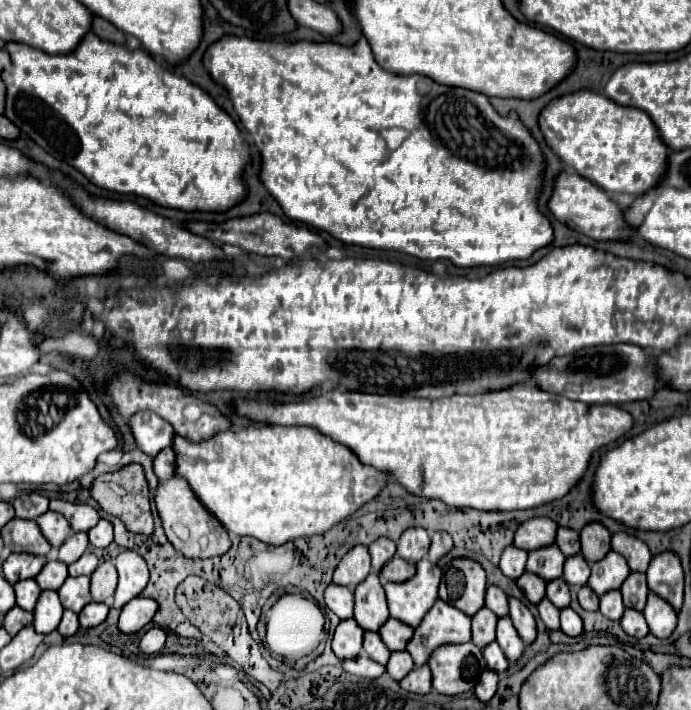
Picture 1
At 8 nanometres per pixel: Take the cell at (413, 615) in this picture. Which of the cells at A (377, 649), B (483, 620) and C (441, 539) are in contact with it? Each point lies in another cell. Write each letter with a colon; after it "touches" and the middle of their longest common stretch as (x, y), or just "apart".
A: apart
B: apart
C: touches (430, 561)

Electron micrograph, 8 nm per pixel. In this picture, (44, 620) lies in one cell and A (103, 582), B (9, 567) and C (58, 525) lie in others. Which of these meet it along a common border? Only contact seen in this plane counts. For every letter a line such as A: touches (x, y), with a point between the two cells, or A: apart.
A: apart
B: apart
C: apart

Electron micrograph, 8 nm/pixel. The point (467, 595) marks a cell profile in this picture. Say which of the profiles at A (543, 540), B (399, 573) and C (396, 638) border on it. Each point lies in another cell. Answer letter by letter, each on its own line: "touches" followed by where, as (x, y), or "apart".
A: apart
B: apart
C: apart

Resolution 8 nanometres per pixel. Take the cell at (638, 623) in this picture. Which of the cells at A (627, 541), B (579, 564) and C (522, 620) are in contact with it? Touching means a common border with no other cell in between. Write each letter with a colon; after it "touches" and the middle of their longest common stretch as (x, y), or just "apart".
A: apart
B: apart
C: apart

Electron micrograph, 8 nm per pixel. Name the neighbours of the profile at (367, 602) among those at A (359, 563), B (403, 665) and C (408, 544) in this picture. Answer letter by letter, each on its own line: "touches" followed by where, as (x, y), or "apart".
A: touches (364, 579)
B: apart
C: apart

